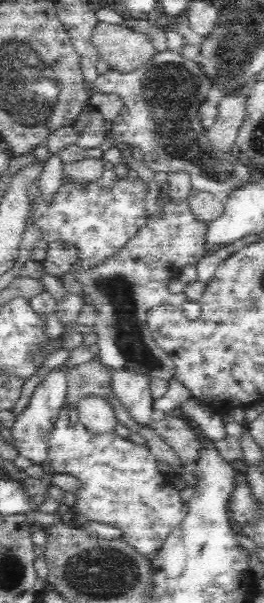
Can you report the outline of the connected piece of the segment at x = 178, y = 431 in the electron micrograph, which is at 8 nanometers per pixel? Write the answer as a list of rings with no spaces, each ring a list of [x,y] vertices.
[[[168,414],[164,418],[156,418],[150,424],[162,441],[175,451],[183,466],[195,464],[199,459],[201,440],[183,417]]]

